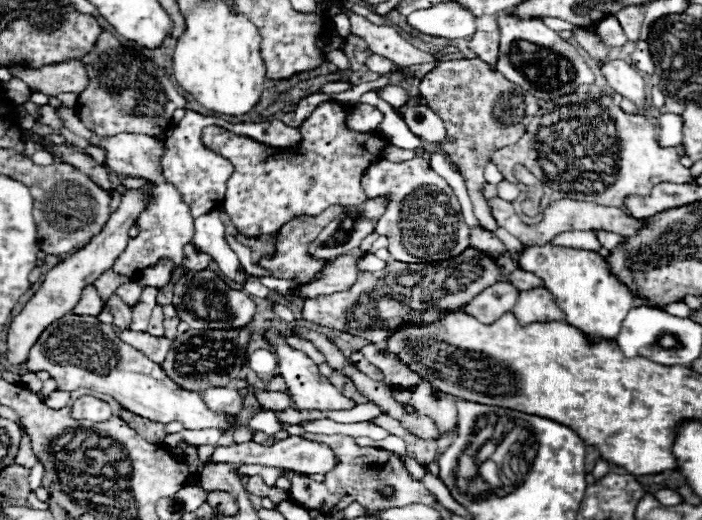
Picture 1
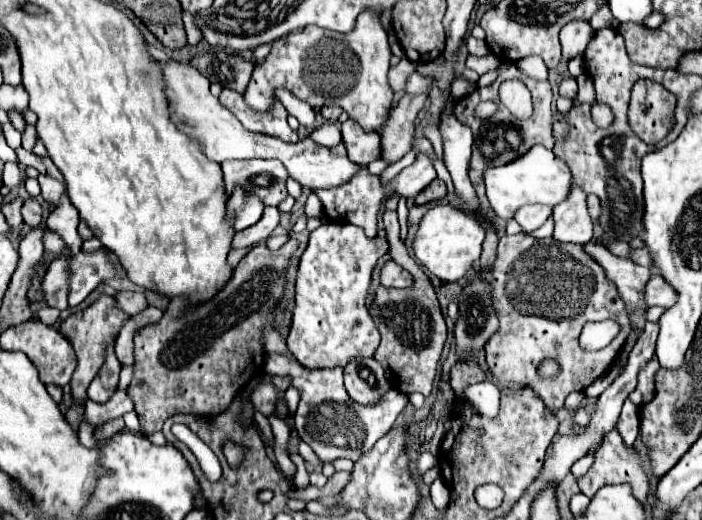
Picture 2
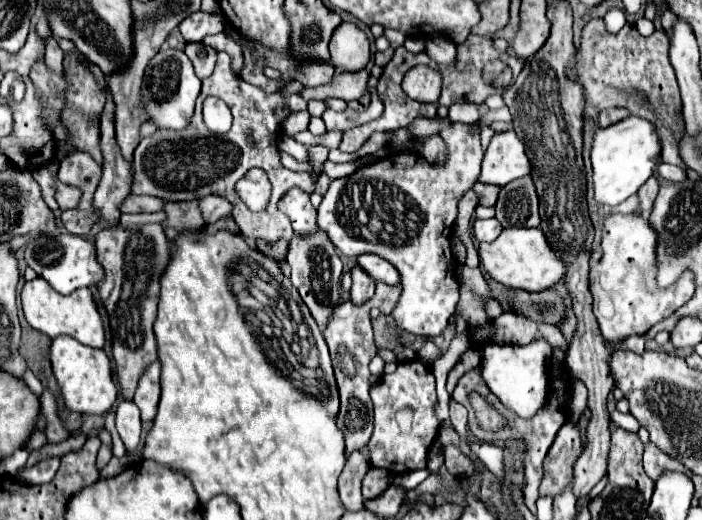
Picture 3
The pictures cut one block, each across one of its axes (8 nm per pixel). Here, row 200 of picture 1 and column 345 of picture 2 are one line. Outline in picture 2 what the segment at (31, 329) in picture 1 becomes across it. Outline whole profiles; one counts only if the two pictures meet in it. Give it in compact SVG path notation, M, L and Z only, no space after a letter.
M352 118L342 122L342 142L348 158L360 166L380 158L380 136L376 132L364 132Z

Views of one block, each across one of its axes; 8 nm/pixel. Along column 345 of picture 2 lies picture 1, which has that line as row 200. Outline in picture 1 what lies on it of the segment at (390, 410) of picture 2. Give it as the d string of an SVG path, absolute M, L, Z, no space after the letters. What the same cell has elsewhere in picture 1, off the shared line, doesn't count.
M418 156L402 164L382 160L366 172L362 188L368 198L378 198L382 194L388 198L386 210L378 218L376 232L388 236L388 252L392 260L406 264L432 262L458 256L466 246L470 246L470 228L462 218L456 194L424 158Z

